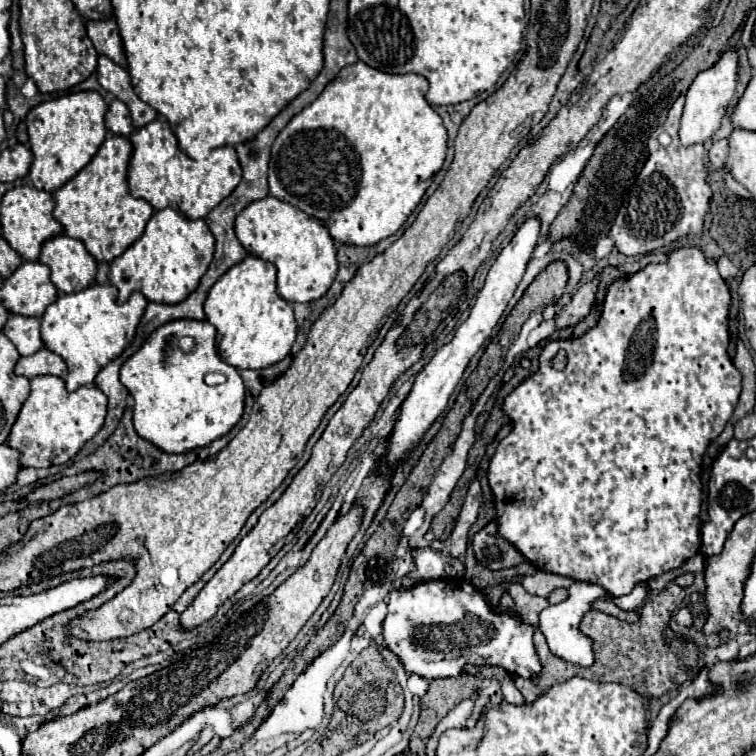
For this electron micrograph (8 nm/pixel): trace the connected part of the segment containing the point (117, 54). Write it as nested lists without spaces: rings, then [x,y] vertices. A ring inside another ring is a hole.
[[[112,18],[90,20],[90,22],[86,22],[86,30],[88,30],[88,38],[92,40],[98,54],[106,54],[112,62],[118,62],[120,66],[126,66],[118,26]]]

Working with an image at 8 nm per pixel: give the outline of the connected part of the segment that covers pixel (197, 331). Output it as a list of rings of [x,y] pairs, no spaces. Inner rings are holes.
[[[172,320],[158,326],[146,342],[122,364],[120,382],[128,388],[134,398],[134,414],[132,422],[136,434],[156,446],[166,454],[186,454],[198,448],[212,444],[214,440],[226,436],[242,418],[244,412],[244,384],[234,366],[220,360],[216,352],[216,328],[206,320]],[[190,336],[196,340],[196,348],[192,352],[184,352],[178,346],[178,340]],[[208,372],[220,372],[228,380],[224,386],[206,386],[204,376]]]

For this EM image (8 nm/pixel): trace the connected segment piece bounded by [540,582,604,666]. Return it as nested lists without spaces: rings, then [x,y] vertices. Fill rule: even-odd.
[[[574,582],[570,588],[568,588],[570,596],[568,600],[556,604],[556,606],[548,606],[546,610],[542,610],[542,616],[540,616],[540,630],[544,632],[546,636],[546,642],[548,642],[548,648],[552,654],[576,664],[576,666],[590,666],[594,662],[594,654],[592,654],[592,642],[590,638],[586,638],[578,626],[580,626],[580,620],[582,616],[590,610],[590,602],[596,600],[596,598],[602,598],[604,596],[604,590],[600,586],[594,586],[594,584],[586,584],[586,582]]]

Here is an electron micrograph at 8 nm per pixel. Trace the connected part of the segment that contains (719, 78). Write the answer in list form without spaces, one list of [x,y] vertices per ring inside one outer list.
[[[730,50],[710,70],[704,70],[702,74],[698,74],[690,90],[686,92],[684,114],[678,130],[682,146],[704,144],[706,140],[710,140],[710,136],[720,128],[720,120],[734,96],[734,88],[736,88],[736,52]]]

